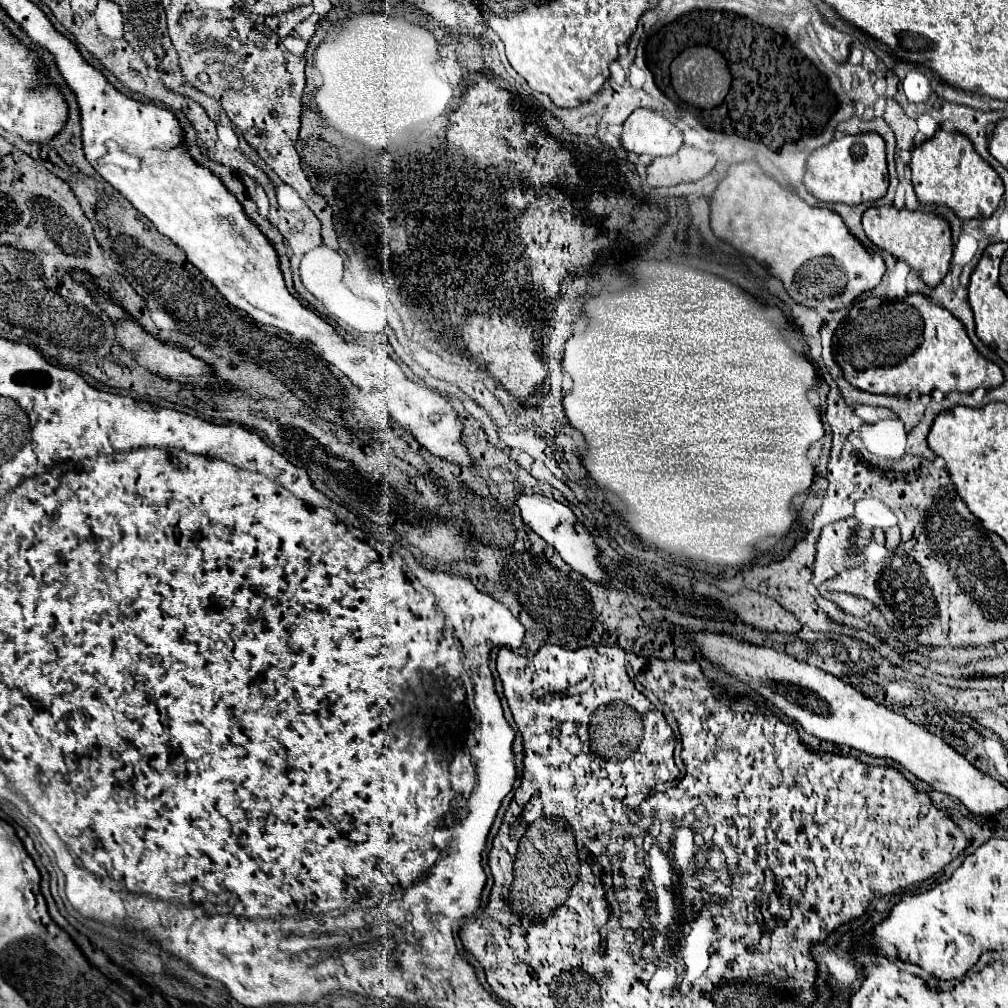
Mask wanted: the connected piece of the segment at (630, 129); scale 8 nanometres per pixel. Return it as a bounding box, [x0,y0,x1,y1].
[622,107,682,155]

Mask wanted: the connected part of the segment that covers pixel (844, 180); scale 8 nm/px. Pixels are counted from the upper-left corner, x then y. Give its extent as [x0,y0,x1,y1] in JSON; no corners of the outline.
[804,133,888,205]

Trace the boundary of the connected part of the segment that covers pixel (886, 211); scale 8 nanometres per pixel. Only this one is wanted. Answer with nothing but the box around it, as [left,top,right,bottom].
[862,205,952,287]

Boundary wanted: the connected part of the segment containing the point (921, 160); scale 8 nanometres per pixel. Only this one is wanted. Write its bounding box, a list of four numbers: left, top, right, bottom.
[910,129,1004,219]

